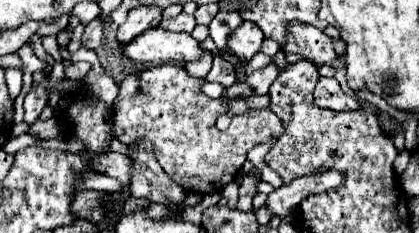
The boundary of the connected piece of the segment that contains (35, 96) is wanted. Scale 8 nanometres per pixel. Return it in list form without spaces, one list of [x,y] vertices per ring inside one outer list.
[[[34,82],[32,90],[28,92],[28,96],[26,96],[26,100],[24,100],[24,110],[26,110],[24,122],[32,124],[32,122],[38,120],[42,108],[46,106],[46,100],[48,100],[46,88],[48,88],[48,82],[42,82],[42,84],[36,84],[36,82]]]

